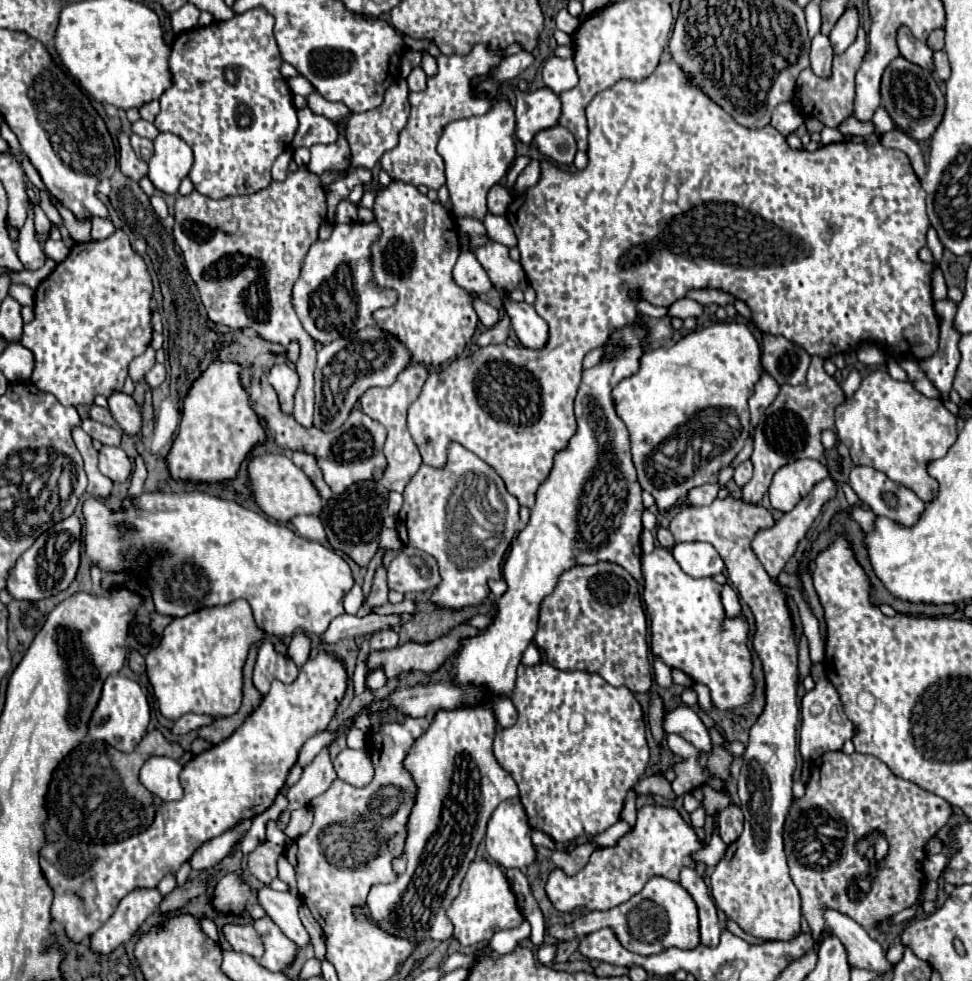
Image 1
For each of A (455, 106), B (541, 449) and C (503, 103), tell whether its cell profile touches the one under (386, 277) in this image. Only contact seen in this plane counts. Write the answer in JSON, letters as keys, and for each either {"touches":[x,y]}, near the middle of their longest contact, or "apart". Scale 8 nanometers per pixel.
{"A":{"touches":[405,182]},"B":{"touches":[448,361]},"C":{"touches":[452,214]}}

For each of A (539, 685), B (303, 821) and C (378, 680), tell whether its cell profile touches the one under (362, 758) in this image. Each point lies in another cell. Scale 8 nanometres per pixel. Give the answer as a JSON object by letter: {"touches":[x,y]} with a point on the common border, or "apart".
{"A":"apart","B":"apart","C":"apart"}

